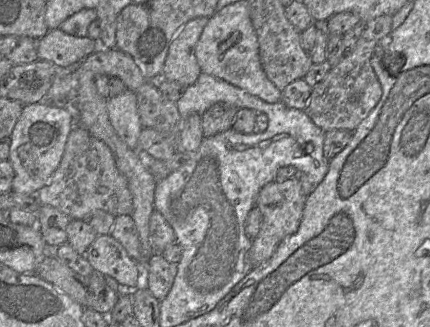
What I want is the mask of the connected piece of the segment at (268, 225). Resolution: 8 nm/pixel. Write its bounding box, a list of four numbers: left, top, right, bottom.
[249,177,307,267]

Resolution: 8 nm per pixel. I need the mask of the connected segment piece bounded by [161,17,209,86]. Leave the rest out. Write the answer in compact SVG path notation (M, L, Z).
M209 17L187 22L172 39L164 62L161 78L192 85L202 72L196 59L196 45Z

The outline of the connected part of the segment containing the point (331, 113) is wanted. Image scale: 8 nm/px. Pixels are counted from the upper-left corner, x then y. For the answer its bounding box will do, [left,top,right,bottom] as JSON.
[306,15,392,132]

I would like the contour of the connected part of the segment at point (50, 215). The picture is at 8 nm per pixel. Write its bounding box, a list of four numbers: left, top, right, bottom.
[37,206,71,247]

